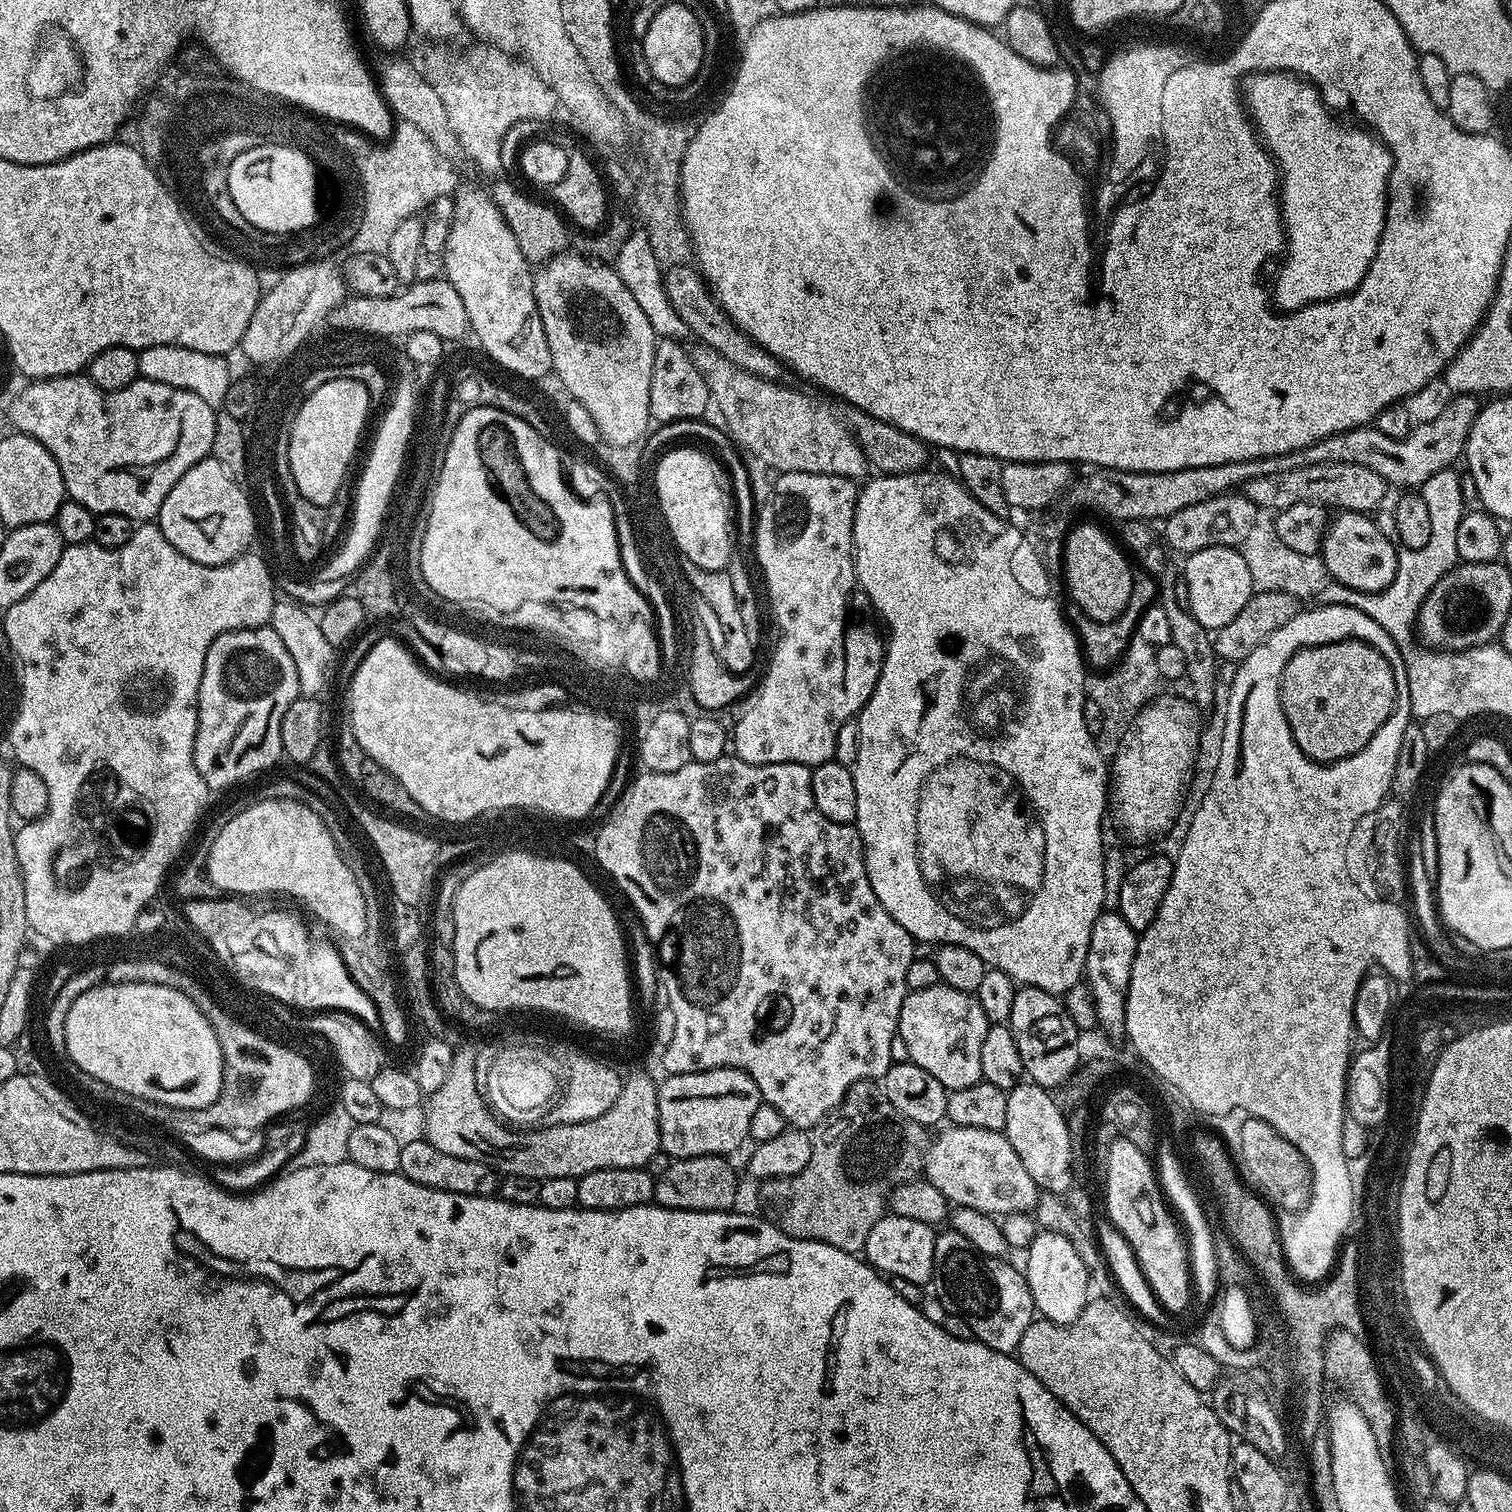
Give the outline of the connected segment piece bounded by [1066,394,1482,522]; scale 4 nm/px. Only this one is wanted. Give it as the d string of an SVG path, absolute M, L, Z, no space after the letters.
M1456 394L1451 397L1452 401L1437 414L1433 420L1428 420L1425 424L1418 423L1411 429L1408 435L1400 439L1392 439L1379 431L1375 426L1365 426L1362 428L1351 428L1342 434L1334 434L1325 440L1314 442L1302 450L1294 450L1290 454L1281 456L1267 456L1257 460L1247 460L1246 462L1222 462L1218 466L1194 466L1186 470L1174 470L1173 472L1119 472L1117 468L1101 468L1089 471L1089 476L1073 479L1072 487L1066 493L1066 500L1069 500L1076 508L1089 508L1092 512L1097 512L1100 516L1109 516L1112 520L1119 522L1141 522L1140 520L1157 520L1163 522L1169 516L1178 514L1178 510L1186 510L1186 506L1198 506L1198 502L1206 502L1215 496L1227 496L1233 490L1239 489L1250 478L1262 478L1262 474L1286 474L1286 470L1295 468L1305 468L1306 466L1318 466L1319 464L1329 464L1330 462L1350 462L1358 466L1366 466L1374 470L1389 485L1392 484L1397 490L1416 490L1421 484L1430 478L1430 474L1438 474L1438 470L1451 468L1463 457L1464 444L1470 434L1470 426L1474 418L1480 413L1482 404L1475 395Z

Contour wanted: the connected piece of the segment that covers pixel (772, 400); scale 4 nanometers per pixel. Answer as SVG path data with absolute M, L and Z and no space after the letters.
M696 346L691 349L694 366L704 375L708 384L708 395L714 408L720 411L723 427L737 445L740 444L756 460L761 460L768 468L777 468L777 473L809 472L810 474L830 474L845 476L848 480L859 481L863 472L869 471L868 459L862 454L858 442L839 415L836 416L824 404L819 404L812 396L787 388L787 383L763 380L738 366L734 366L718 350Z

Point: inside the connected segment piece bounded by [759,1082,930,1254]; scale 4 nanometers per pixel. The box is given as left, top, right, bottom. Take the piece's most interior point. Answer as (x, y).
(857, 1160)

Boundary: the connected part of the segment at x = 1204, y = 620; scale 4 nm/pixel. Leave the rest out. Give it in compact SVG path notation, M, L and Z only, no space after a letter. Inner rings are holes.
M1207 548L1191 553L1182 564L1182 579L1189 591L1187 609L1209 630L1226 626L1250 602L1254 595L1250 568L1240 550L1236 548Z

